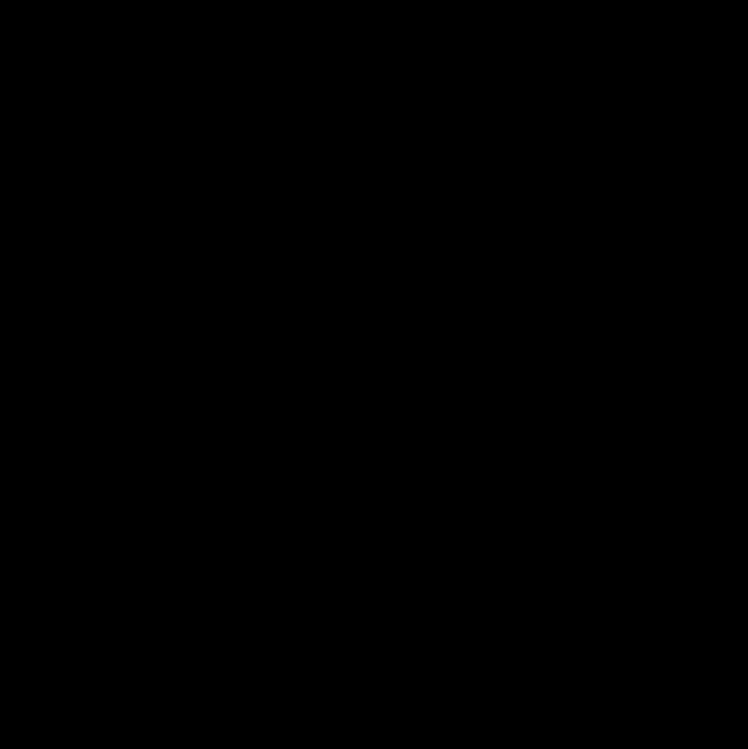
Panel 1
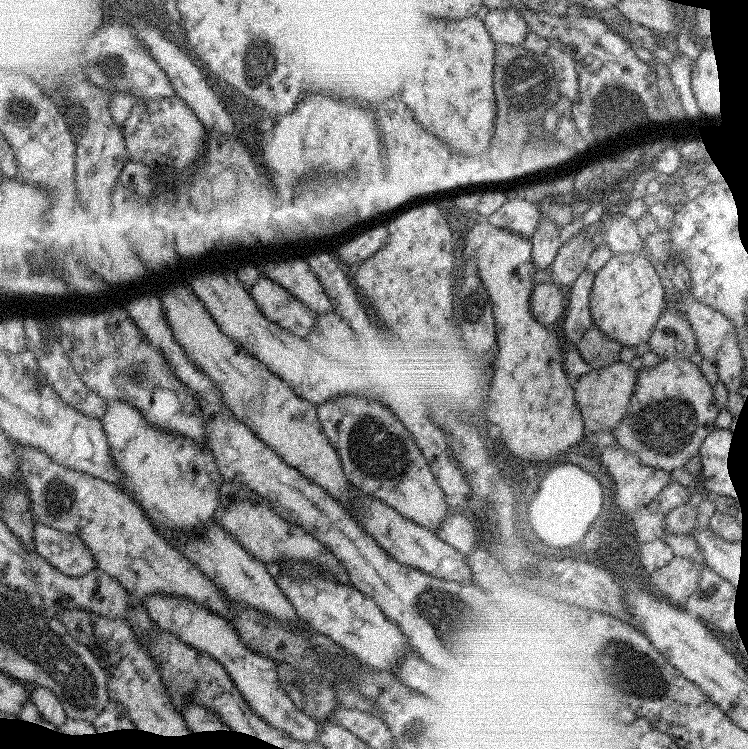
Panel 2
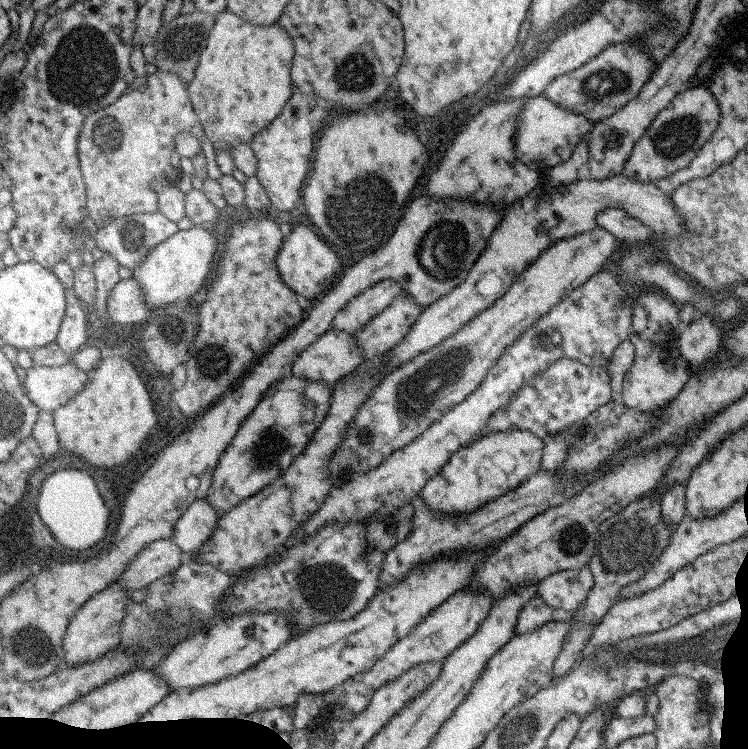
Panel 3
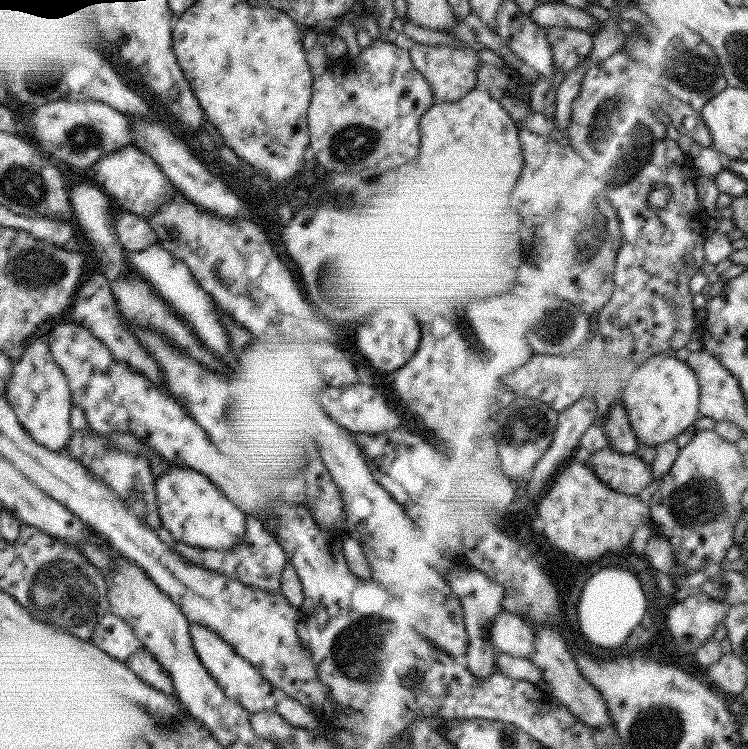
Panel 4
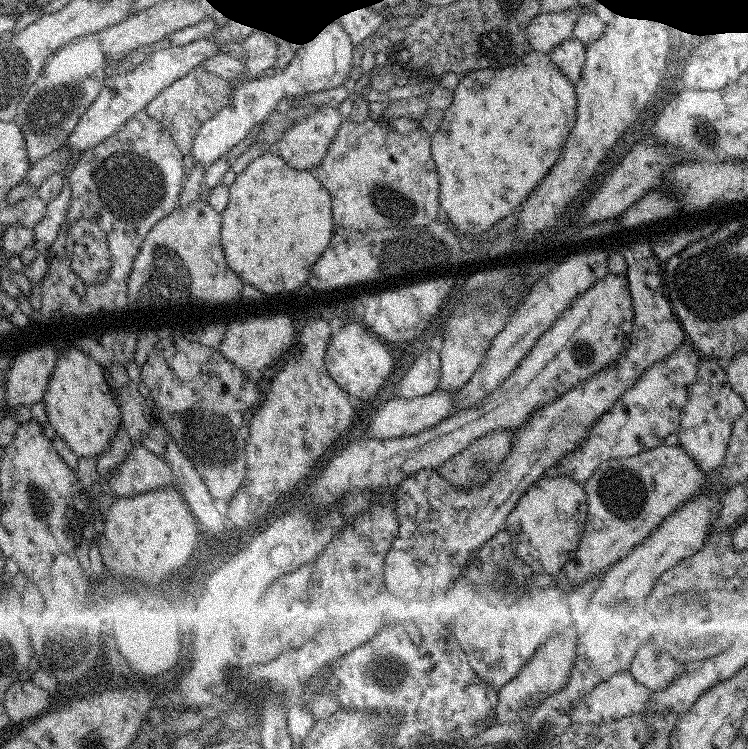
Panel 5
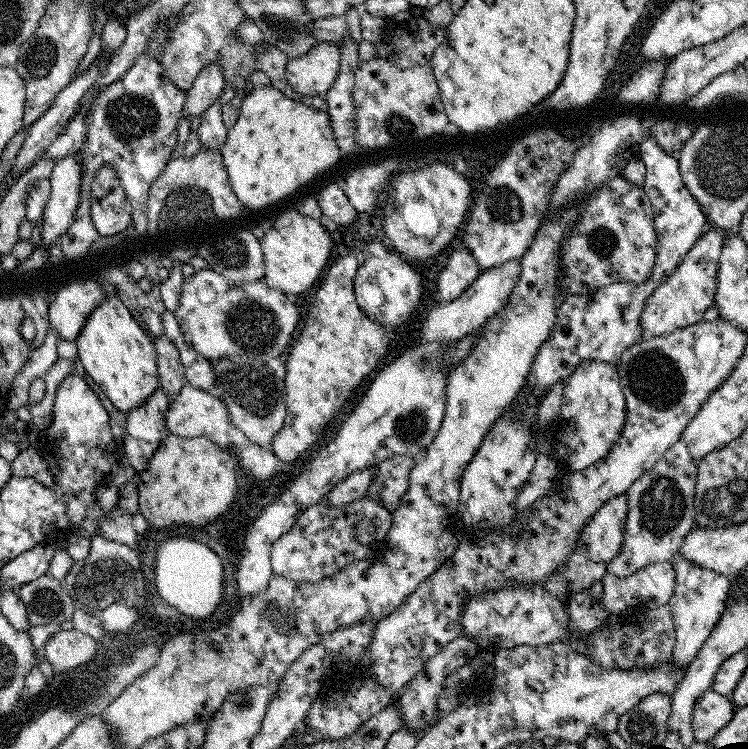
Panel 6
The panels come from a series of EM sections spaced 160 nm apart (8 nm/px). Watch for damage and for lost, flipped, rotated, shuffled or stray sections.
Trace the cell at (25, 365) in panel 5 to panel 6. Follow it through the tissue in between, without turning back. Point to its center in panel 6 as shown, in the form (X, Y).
(73, 300)

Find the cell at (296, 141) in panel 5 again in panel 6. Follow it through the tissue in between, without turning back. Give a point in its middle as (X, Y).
(313, 75)

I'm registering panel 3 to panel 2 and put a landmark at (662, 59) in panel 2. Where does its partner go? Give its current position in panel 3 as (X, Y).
(41, 7)

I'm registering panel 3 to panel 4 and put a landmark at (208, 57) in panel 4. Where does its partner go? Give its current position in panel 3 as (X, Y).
(505, 2)

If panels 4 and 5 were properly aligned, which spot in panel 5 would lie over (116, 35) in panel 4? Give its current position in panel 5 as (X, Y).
(630, 86)

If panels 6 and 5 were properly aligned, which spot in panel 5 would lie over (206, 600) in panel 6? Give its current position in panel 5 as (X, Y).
(170, 673)

